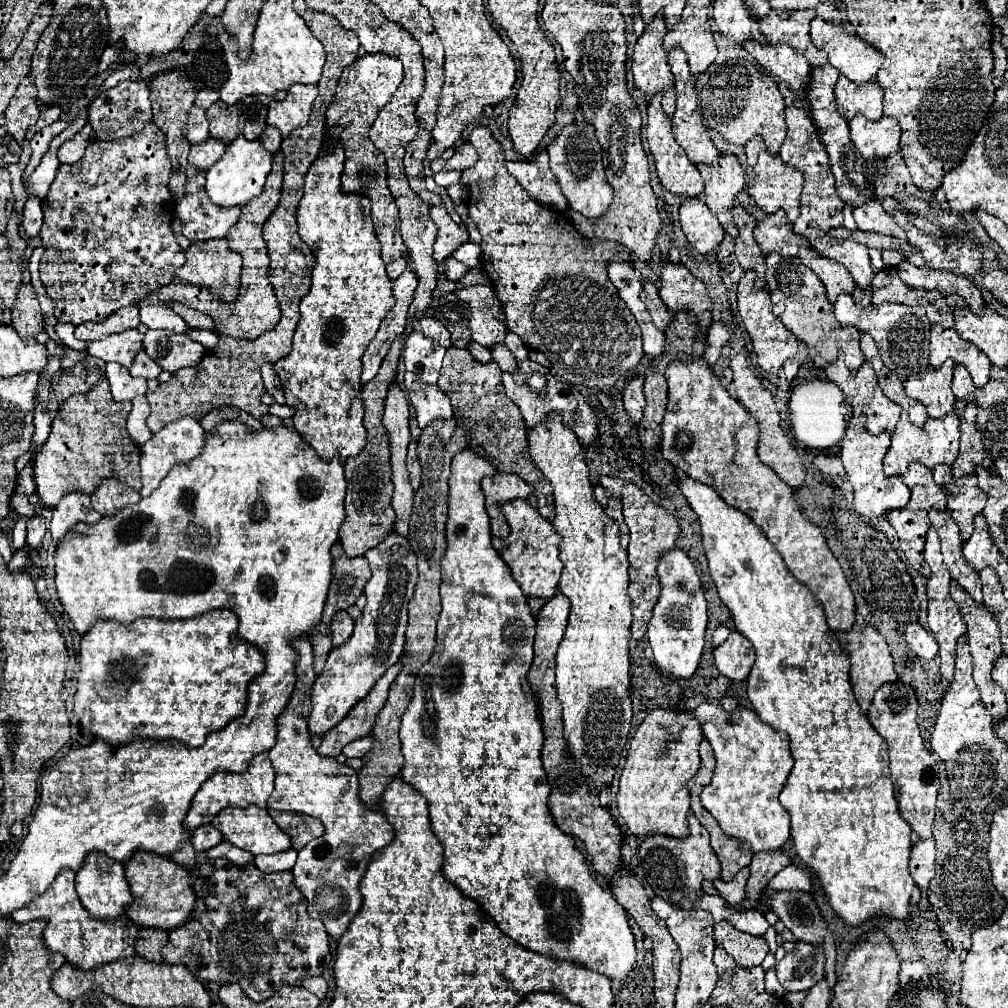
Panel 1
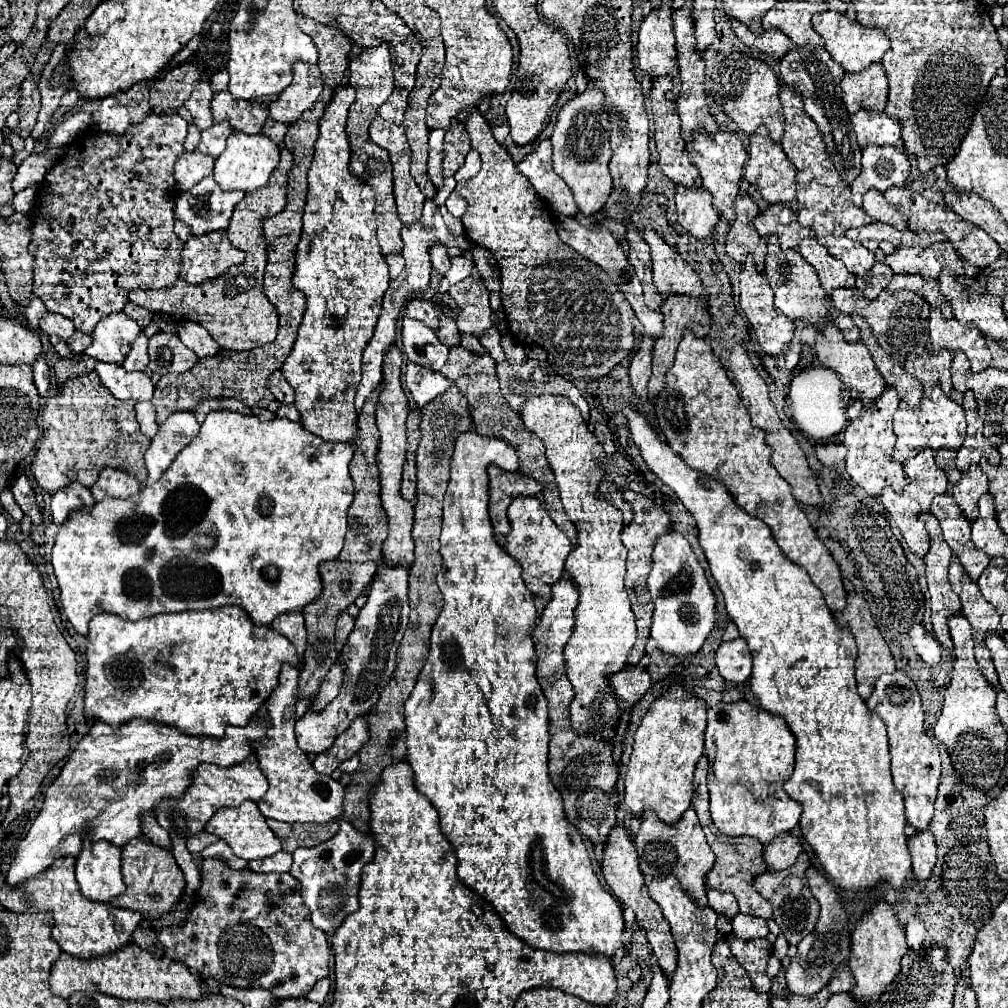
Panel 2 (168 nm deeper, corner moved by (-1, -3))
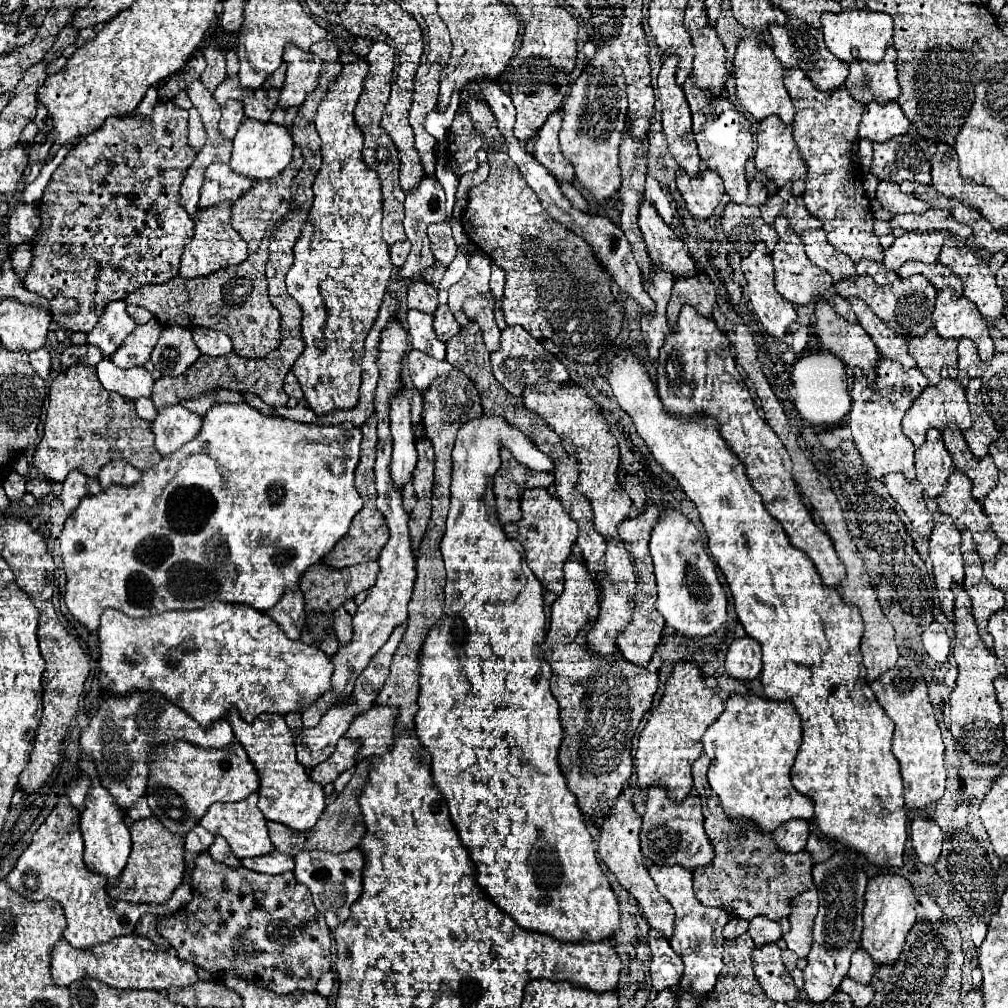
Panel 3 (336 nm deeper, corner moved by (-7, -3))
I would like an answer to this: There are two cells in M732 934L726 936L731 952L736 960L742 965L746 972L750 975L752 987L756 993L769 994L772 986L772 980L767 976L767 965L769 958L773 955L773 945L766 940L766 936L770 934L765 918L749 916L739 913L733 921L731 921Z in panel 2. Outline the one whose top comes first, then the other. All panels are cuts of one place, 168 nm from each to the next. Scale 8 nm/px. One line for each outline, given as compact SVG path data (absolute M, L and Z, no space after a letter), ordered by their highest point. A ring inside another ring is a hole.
M739 913L731 921L732 935L741 940L763 939L770 934L765 918Z
M730 934L726 939L733 956L750 975L755 992L769 994L772 980L766 974L766 964L773 955L773 945L766 940L767 938L747 941Z

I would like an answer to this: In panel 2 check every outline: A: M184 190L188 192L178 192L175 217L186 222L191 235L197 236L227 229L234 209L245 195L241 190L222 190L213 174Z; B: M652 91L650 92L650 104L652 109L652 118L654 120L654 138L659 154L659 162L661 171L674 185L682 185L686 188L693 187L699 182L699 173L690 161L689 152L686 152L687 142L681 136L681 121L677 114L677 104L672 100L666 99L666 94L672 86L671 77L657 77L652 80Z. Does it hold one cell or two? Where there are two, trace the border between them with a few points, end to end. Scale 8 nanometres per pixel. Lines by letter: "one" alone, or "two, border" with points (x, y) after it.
A: one
B: one

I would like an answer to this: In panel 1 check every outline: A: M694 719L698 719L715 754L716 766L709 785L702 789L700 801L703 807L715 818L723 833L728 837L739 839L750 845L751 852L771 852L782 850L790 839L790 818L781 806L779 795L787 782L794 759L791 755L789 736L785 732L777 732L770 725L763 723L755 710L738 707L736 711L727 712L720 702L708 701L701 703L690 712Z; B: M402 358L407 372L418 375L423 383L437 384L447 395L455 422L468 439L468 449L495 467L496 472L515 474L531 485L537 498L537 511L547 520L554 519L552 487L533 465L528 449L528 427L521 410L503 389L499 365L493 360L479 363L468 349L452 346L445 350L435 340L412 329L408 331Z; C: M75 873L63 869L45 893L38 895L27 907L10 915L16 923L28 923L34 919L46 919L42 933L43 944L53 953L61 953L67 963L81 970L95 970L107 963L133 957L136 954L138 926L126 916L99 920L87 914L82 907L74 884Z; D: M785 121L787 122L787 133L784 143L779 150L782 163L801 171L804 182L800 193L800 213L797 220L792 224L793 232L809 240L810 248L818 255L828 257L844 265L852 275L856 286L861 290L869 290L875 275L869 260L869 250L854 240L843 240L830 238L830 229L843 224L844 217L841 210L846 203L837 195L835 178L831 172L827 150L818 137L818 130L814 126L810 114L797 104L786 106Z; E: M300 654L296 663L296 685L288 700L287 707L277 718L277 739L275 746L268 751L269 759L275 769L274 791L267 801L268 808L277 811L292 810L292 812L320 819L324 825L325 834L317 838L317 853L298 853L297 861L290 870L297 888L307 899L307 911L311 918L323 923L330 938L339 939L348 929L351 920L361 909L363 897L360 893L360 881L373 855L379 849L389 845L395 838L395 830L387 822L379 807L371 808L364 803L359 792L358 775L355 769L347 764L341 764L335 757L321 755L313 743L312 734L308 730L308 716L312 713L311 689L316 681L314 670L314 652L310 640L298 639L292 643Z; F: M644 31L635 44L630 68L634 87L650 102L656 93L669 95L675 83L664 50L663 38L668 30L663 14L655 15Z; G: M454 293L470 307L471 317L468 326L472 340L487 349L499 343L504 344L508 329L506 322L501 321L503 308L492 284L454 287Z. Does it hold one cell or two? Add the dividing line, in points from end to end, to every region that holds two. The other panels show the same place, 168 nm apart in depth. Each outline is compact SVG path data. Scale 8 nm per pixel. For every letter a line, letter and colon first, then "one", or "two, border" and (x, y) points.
A: one
B: two, border (446, 350), (440, 367), (436, 383)
C: one
D: one
E: one
F: one
G: one

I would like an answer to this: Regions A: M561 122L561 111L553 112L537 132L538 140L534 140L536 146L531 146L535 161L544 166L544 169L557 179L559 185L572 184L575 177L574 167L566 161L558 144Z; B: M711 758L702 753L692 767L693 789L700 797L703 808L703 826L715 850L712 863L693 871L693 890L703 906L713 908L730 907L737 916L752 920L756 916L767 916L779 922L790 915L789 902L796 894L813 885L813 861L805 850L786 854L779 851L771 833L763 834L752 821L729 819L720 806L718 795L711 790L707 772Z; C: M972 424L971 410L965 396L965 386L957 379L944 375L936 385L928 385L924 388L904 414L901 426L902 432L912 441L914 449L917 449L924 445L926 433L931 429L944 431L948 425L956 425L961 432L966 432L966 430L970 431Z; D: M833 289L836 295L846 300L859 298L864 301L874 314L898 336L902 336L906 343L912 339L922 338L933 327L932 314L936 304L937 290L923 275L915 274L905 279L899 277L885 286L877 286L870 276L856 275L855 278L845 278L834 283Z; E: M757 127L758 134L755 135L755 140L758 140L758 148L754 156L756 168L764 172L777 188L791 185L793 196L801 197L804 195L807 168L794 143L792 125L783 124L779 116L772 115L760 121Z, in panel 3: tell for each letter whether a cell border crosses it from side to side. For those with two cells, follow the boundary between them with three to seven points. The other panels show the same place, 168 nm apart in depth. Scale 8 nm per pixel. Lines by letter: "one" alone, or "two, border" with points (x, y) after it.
A: one
B: one
C: one
D: one
E: one

